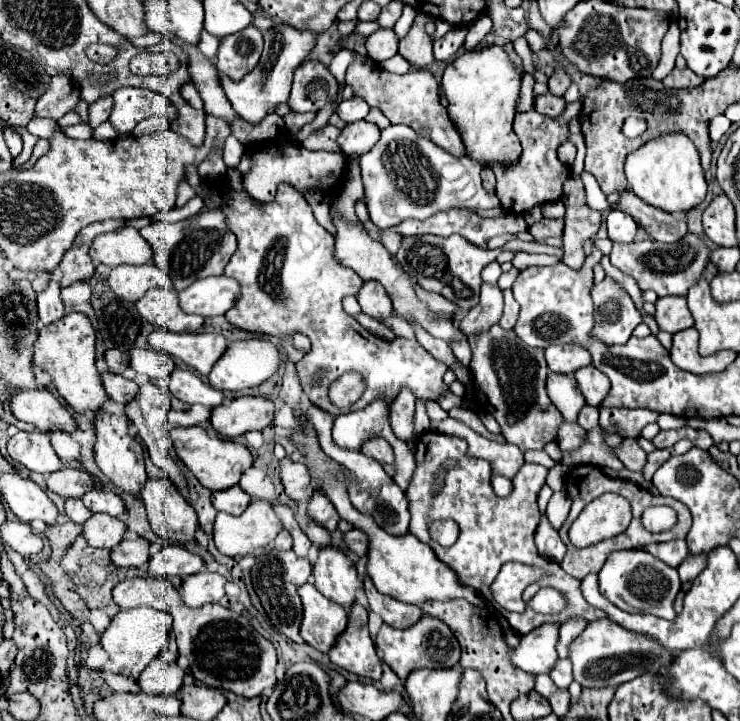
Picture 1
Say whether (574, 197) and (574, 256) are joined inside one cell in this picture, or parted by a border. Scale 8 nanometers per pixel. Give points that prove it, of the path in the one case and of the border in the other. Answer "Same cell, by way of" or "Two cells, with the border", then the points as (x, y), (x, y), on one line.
Same cell, by way of (573, 252)

